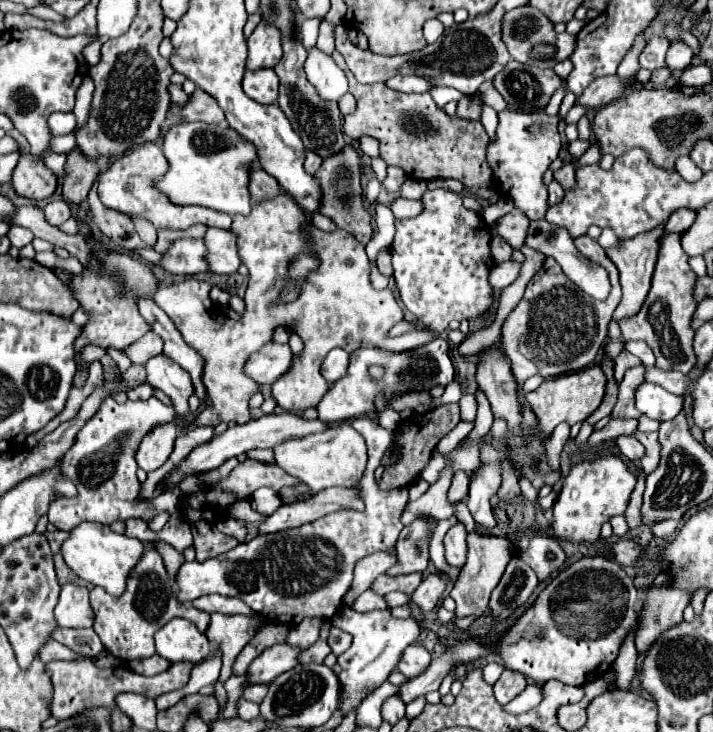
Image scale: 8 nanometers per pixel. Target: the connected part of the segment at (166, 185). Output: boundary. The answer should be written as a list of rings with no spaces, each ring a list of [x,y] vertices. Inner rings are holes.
[[[207,123],[175,125],[163,135],[163,155],[169,169],[155,181],[155,189],[167,195],[171,203],[179,207],[209,207],[227,215],[249,215],[249,165],[257,159],[257,155],[255,147],[243,141],[243,137],[231,127]]]

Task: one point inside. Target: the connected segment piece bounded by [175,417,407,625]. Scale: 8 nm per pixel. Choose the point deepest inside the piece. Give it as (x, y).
(305, 572)

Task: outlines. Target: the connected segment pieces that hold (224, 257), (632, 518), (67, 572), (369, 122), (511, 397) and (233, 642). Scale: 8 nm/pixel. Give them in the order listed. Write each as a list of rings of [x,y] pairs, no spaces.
[[[207,229],[205,237],[205,261],[209,265],[211,273],[235,273],[241,265],[241,259],[237,255],[235,247],[235,235],[231,231],[219,231],[219,229]]]
[[[635,462],[634,465],[638,468],[639,476],[637,479],[637,485],[635,485],[635,491],[631,495],[631,501],[629,501],[629,507],[625,511],[625,519],[627,519],[627,525],[629,529],[635,529],[639,527],[639,507],[641,507],[641,497],[643,497],[643,485],[645,485],[646,473],[643,473],[643,470],[637,466]]]
[[[57,553],[55,557],[53,557],[53,561],[55,561],[55,573],[57,573],[57,579],[59,579],[59,585],[63,585],[63,583],[77,583],[77,585],[85,585],[87,589],[91,589],[93,585],[91,583],[87,583],[87,581],[83,581],[83,579],[79,579],[65,563],[63,563],[63,557]]]
[[[337,51],[333,53],[333,59],[345,71],[349,79],[349,93],[353,93],[357,99],[355,113],[345,117],[343,131],[347,137],[357,139],[359,135],[371,135],[379,141],[379,151],[385,163],[401,167],[411,179],[457,179],[471,195],[479,199],[487,199],[497,193],[493,189],[491,169],[485,161],[489,137],[479,121],[447,115],[441,107],[437,107],[429,93],[407,95],[389,89],[385,83],[361,85],[355,75],[351,75]]]
[[[487,347],[477,353],[477,383],[485,391],[493,415],[503,417],[515,433],[515,441],[521,441],[519,433],[519,401],[515,395],[515,379],[511,375],[511,367],[507,363],[507,357],[497,347]]]
[[[213,613],[209,629],[205,631],[207,639],[221,647],[223,653],[222,667],[218,681],[225,683],[232,675],[232,665],[237,653],[263,629],[267,621],[251,615],[221,615]]]

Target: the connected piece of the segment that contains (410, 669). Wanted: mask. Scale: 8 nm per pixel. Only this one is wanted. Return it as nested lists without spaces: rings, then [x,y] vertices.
[[[409,645],[397,663],[397,669],[405,677],[417,677],[431,663],[431,653],[423,645]]]

